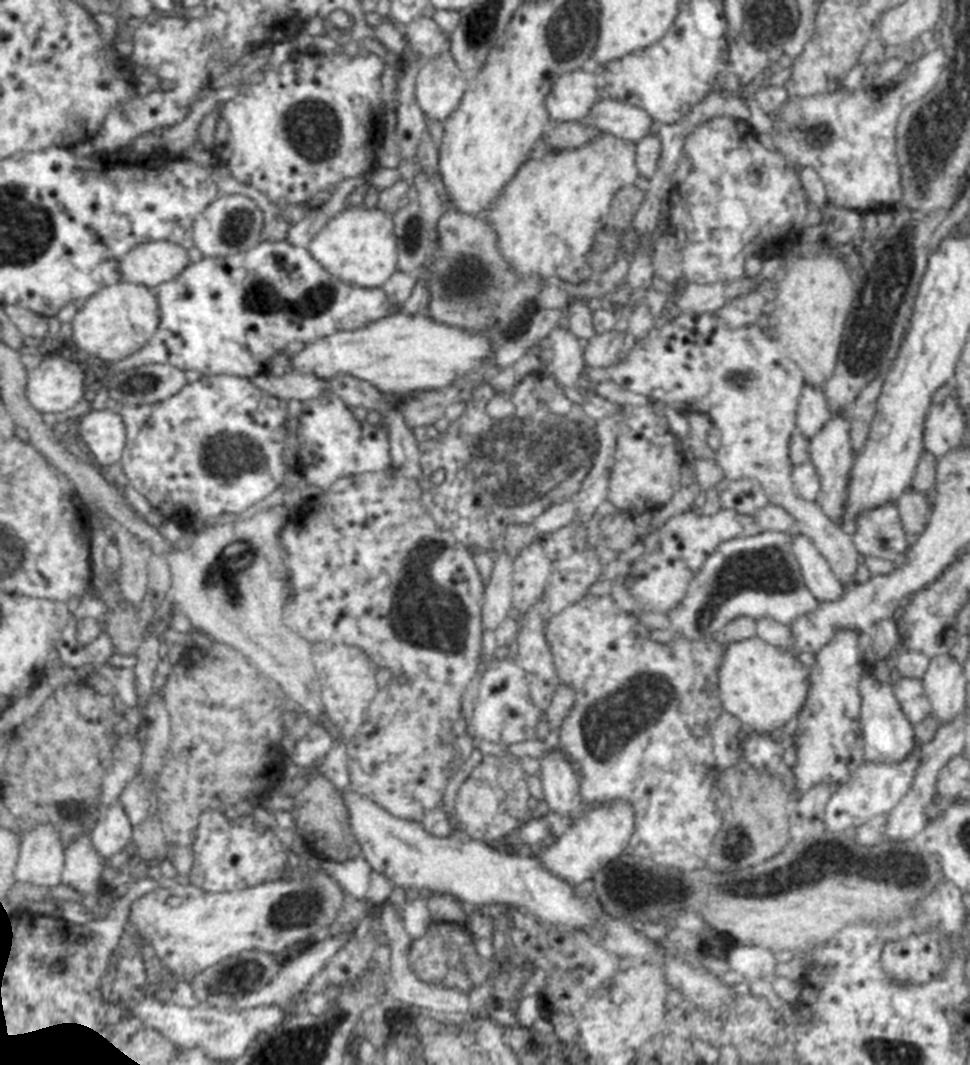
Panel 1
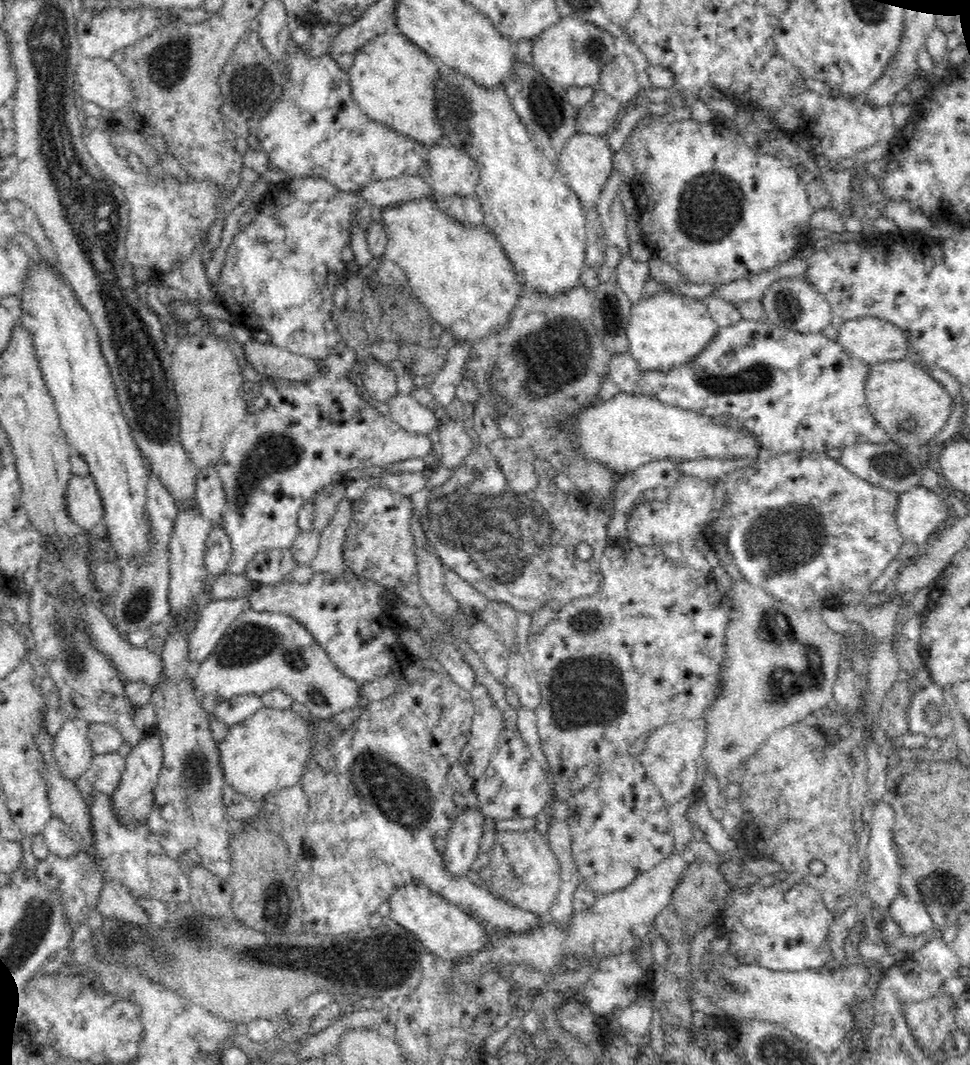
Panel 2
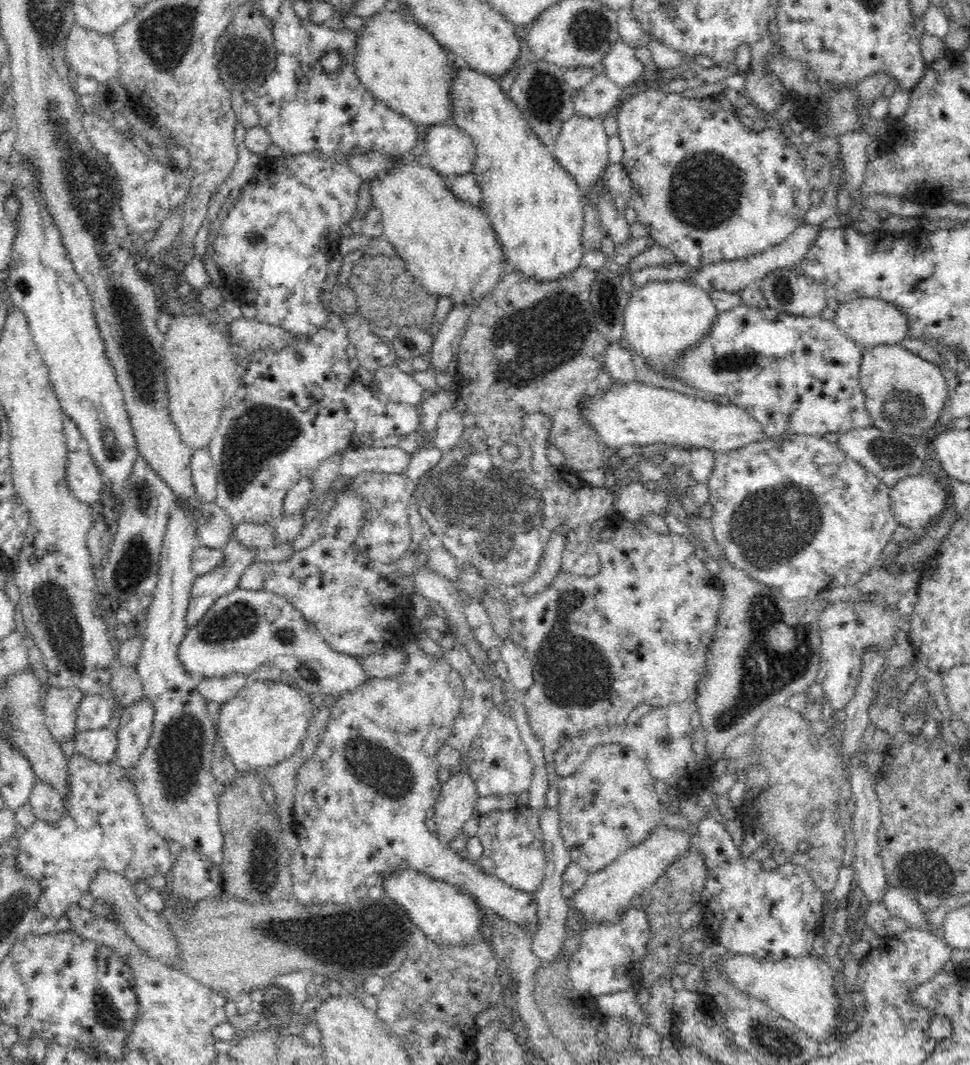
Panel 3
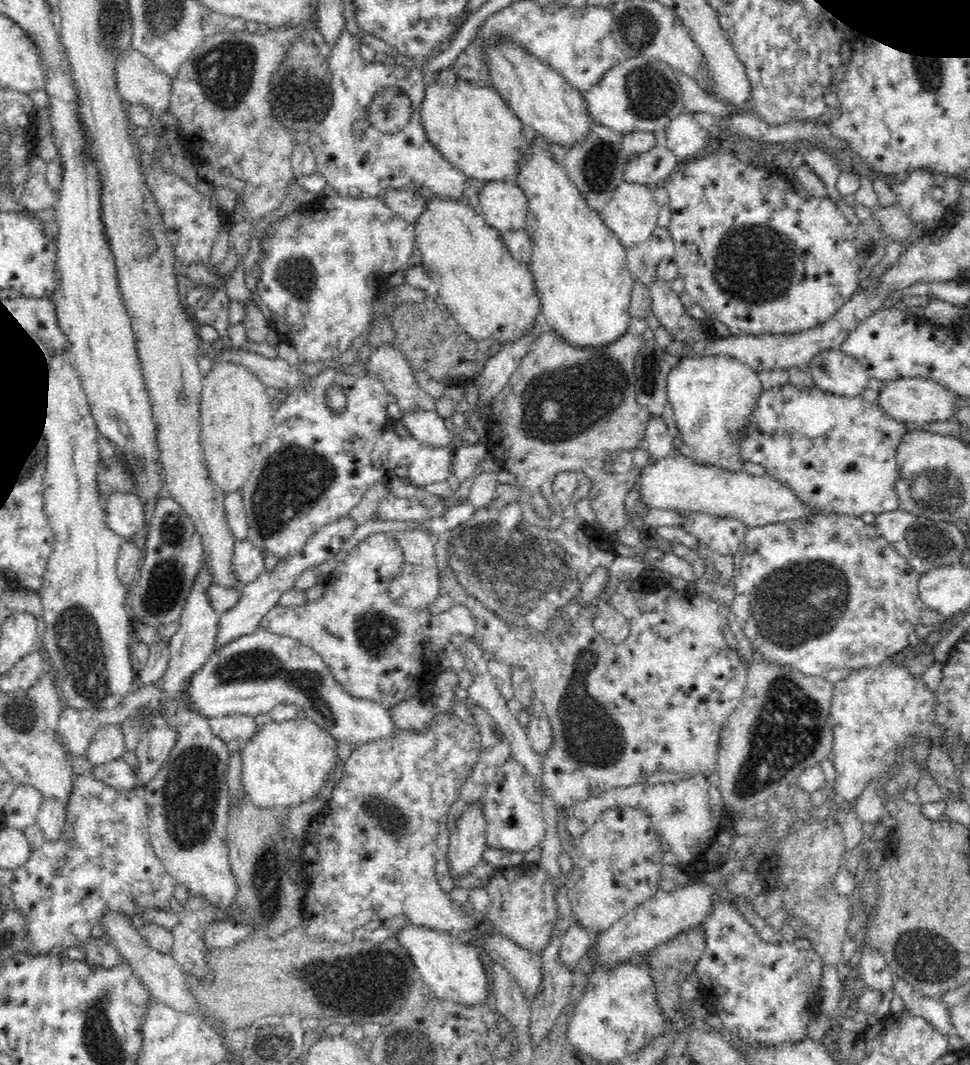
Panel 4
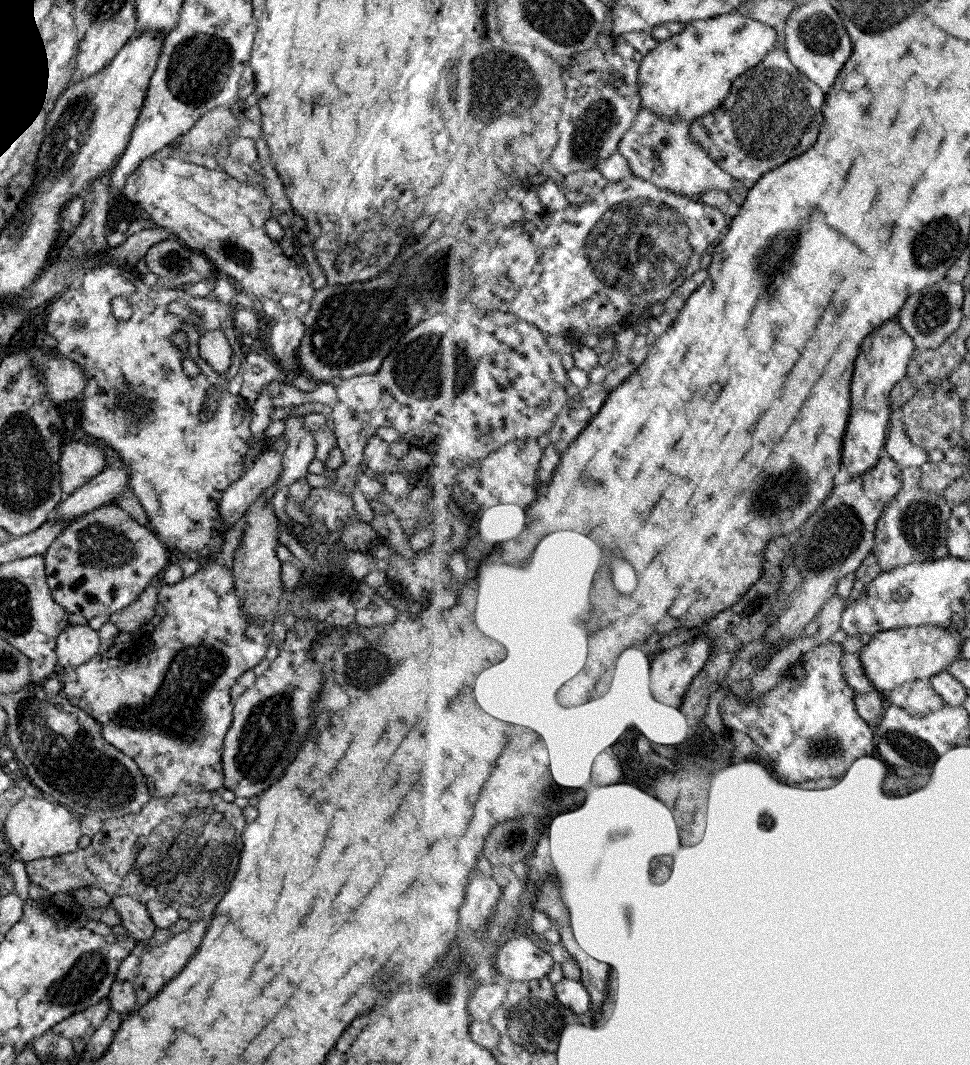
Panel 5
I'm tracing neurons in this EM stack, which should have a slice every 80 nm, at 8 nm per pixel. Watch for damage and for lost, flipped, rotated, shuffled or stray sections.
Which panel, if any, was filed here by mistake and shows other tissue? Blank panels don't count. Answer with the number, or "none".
5

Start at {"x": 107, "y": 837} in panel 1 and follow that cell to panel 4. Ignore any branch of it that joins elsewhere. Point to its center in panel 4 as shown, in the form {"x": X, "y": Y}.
{"x": 933, "y": 1010}

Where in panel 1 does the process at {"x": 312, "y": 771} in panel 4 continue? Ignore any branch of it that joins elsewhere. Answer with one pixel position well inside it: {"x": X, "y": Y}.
{"x": 764, "y": 686}

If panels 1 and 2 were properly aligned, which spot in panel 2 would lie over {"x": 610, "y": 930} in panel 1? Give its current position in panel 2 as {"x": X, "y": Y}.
{"x": 404, "y": 1004}

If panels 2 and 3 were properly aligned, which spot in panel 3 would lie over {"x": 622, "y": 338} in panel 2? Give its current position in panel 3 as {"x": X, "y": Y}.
{"x": 614, "y": 318}

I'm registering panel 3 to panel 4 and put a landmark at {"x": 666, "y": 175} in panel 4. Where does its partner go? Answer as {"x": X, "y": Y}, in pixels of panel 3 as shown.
{"x": 614, "y": 110}

